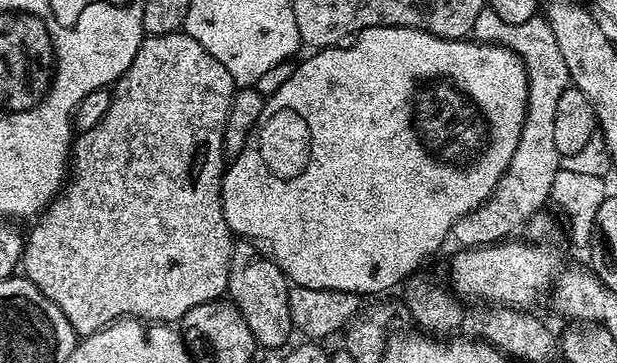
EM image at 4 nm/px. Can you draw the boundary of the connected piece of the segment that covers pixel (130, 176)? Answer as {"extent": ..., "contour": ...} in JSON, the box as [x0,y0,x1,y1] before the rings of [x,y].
{"extent":[20,31,235,337],"contour":[[[185,31],[169,32],[163,36],[146,36],[136,50],[136,58],[132,58],[132,66],[128,66],[128,70],[113,85],[108,114],[104,114],[100,126],[92,126],[92,130],[77,133],[72,144],[68,179],[58,197],[37,217],[30,236],[28,232],[25,237],[20,268],[25,279],[31,280],[40,290],[40,294],[44,294],[44,298],[60,306],[64,318],[72,322],[72,330],[79,337],[90,336],[123,318],[173,325],[181,322],[184,314],[192,310],[192,306],[200,306],[204,302],[212,302],[227,295],[232,233],[222,209],[222,174],[224,130],[235,91],[232,74],[228,74],[228,70],[224,70],[224,66],[220,66],[220,62],[216,62],[216,58],[212,58],[212,54],[208,54],[208,50],[204,50],[204,46],[196,42],[196,38],[187,36]]]}

